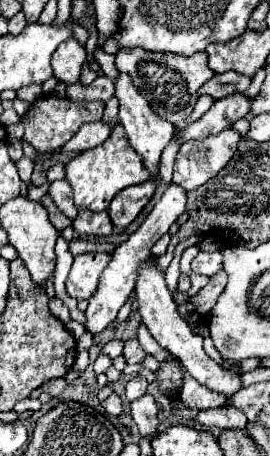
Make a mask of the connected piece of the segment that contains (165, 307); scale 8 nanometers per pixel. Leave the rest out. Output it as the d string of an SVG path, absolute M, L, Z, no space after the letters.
M149 257L145 263L141 263L139 269L139 279L135 285L135 293L139 299L139 315L143 325L147 327L147 331L151 333L151 337L165 349L169 351L173 357L177 357L183 367L205 387L209 387L211 391L223 393L223 395L233 395L237 393L237 389L241 389L241 379L237 373L233 371L225 371L221 369L211 357L207 357L207 353L203 351L203 337L201 335L193 335L189 325L179 317L177 313L177 305L173 301L173 293L167 289L165 285L165 277L163 273L157 269L155 259Z

